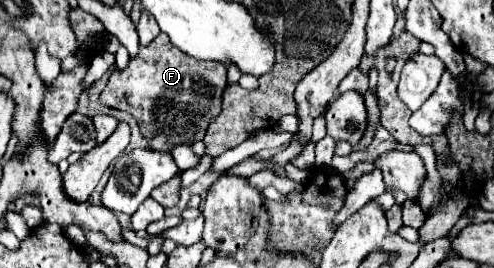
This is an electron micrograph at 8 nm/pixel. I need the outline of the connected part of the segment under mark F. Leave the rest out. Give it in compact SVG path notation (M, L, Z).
M159 33L149 45L139 47L137 57L129 59L125 69L115 69L99 101L107 107L131 113L149 149L171 153L177 145L203 141L207 125L221 113L221 95L227 87L227 69L213 61L189 59L173 49L169 37Z

